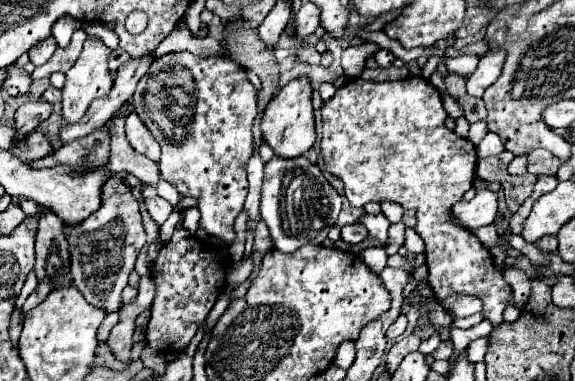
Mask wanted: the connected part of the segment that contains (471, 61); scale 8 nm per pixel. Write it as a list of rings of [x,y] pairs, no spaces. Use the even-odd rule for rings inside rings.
[[[463,54],[463,56],[457,56],[457,58],[451,58],[451,56],[443,56],[445,60],[445,66],[453,72],[457,72],[459,76],[463,78],[469,78],[469,74],[477,68],[477,62],[479,62],[479,56],[473,56],[473,54]]]

